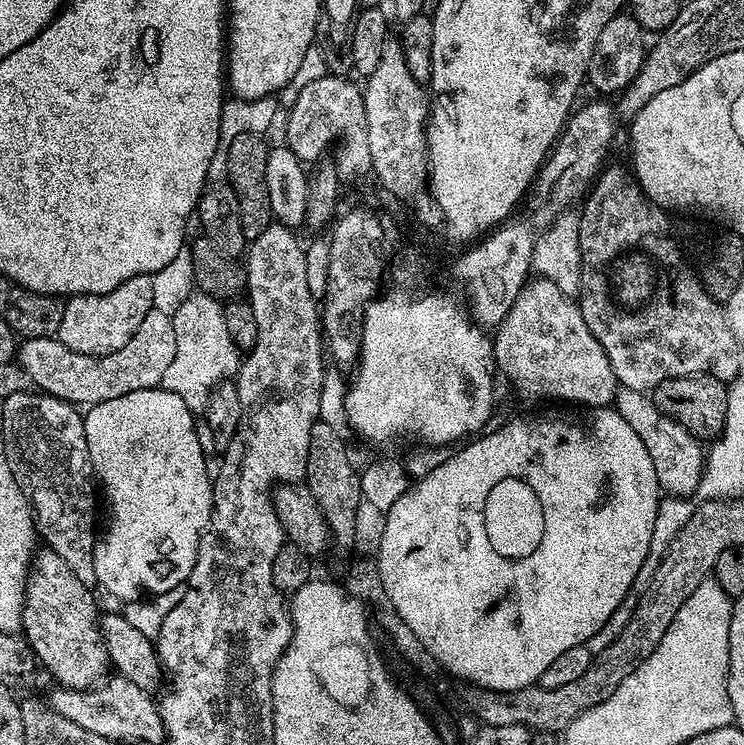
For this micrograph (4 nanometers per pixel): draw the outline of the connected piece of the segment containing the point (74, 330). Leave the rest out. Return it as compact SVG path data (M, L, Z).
M151 276L130 278L118 286L118 290L110 290L106 294L86 294L71 297L64 305L62 326L58 326L55 339L62 342L70 350L87 356L105 356L114 354L114 350L122 350L126 342L142 326L142 318L153 312L154 282Z

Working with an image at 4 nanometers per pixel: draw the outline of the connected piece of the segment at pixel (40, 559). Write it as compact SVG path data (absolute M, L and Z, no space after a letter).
M47 546L35 549L24 586L22 635L37 661L61 688L91 688L101 683L110 668L104 636L100 632L96 600L87 583L70 571L70 566Z

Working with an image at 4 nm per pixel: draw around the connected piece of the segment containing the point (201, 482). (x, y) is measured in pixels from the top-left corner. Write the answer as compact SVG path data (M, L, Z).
M151 388L150 390L134 390L134 394L122 394L118 398L110 398L110 402L98 402L91 405L83 413L84 429L86 430L86 450L90 450L90 462L95 479L98 481L99 491L102 493L102 500L108 503L108 525L103 525L96 541L94 550L94 574L95 583L101 584L114 599L119 602L127 602L147 597L149 594L166 592L172 588L179 588L187 581L188 576L194 570L194 562L198 554L200 539L208 528L210 514L212 513L212 481L213 477L208 476L208 464L204 461L204 448L200 445L200 436L196 433L197 417L178 398L178 394L168 392L163 388Z

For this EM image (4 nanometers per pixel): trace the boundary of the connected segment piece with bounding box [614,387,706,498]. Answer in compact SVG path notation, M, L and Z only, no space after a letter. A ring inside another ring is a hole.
M621 387L616 393L614 407L622 418L626 418L634 434L642 438L642 446L646 446L646 454L650 454L650 462L654 462L654 474L658 474L661 489L672 498L691 497L691 492L695 493L700 487L706 463L705 449L700 449L701 441L686 430L686 426L662 414L647 392Z

